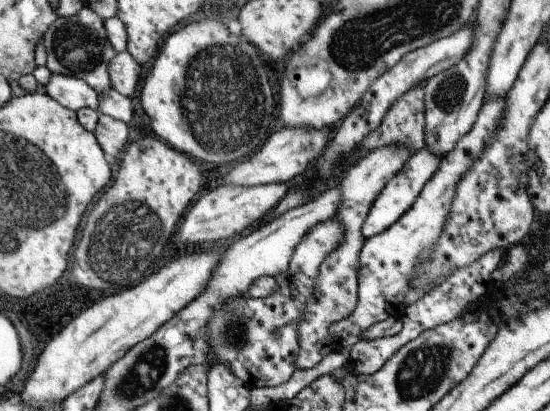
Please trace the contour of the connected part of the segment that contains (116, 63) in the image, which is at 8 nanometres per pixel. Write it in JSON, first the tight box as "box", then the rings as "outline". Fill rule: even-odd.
{"box":[108,53,141,99],"outline":[[[127,53],[115,54],[108,63],[108,76],[112,89],[131,99],[137,91],[141,66]]]}

